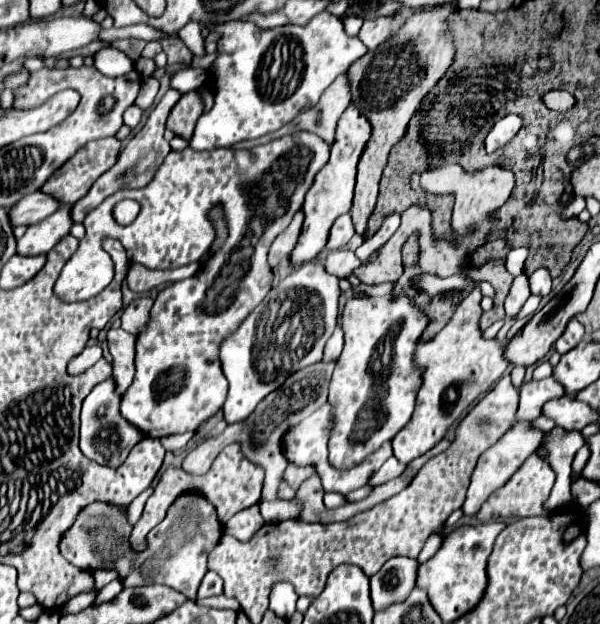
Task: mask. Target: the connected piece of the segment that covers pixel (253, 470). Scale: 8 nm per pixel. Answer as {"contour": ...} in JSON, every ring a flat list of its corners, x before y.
{"contour":[[230,444,226,446,220,456,216,458,214,466,210,468,208,474,204,476,194,476,194,474,188,474,180,468,168,468,164,470,158,486,154,488,152,496,148,498,146,502,146,508,144,508,144,516,138,520,138,524,134,526,132,534,130,534,130,548,134,552,144,552,148,548,148,532,164,520,166,512,168,512,168,506,180,498,182,494,198,494,202,498,206,498,214,508,216,508,216,514,218,514,218,520,222,526,226,526,226,522,240,510,246,510,254,504,260,502,260,492,262,492,262,482,264,482,264,470,262,466,250,462,242,450,240,450,240,444]]}

